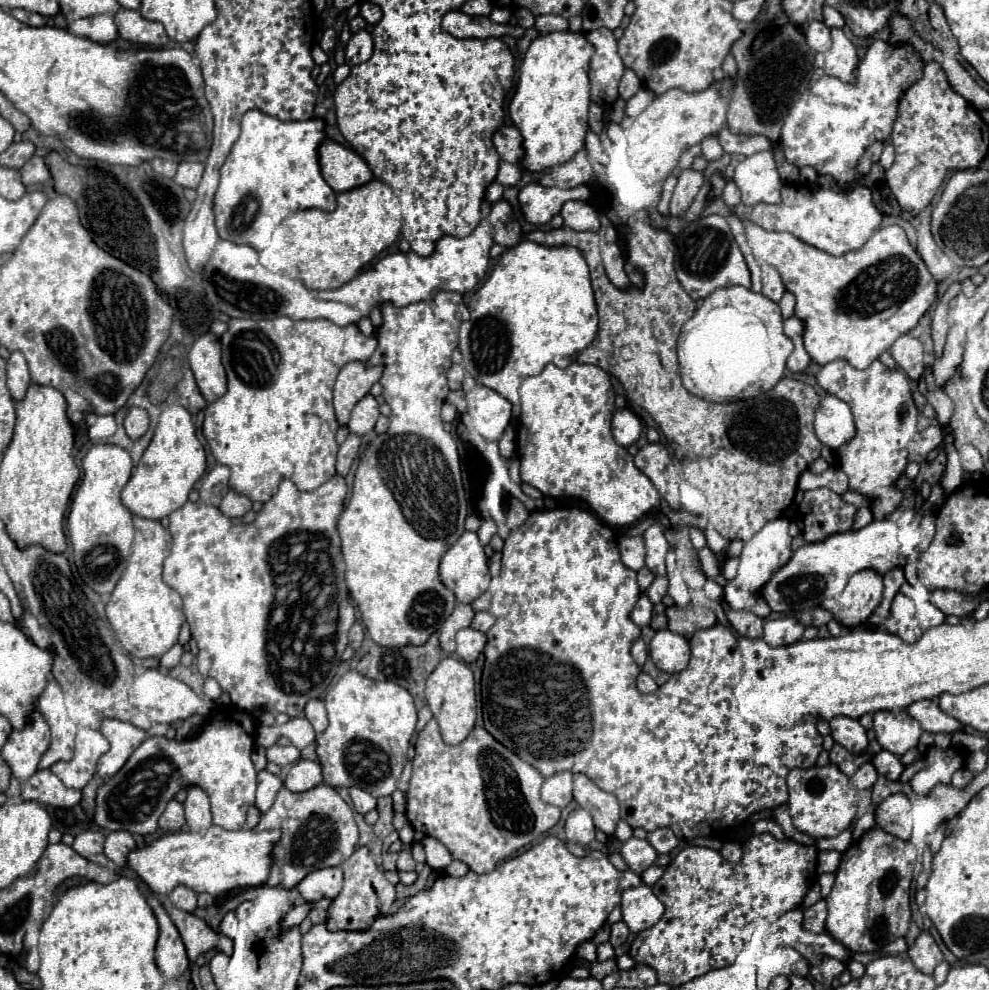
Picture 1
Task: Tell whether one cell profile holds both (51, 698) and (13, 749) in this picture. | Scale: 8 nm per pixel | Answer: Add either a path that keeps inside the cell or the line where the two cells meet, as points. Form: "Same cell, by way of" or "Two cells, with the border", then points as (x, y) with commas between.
Two cells, with the border (36, 708), (51, 730), (50, 747), (46, 750), (45, 755), (41, 757), (38, 764), (39, 769)

